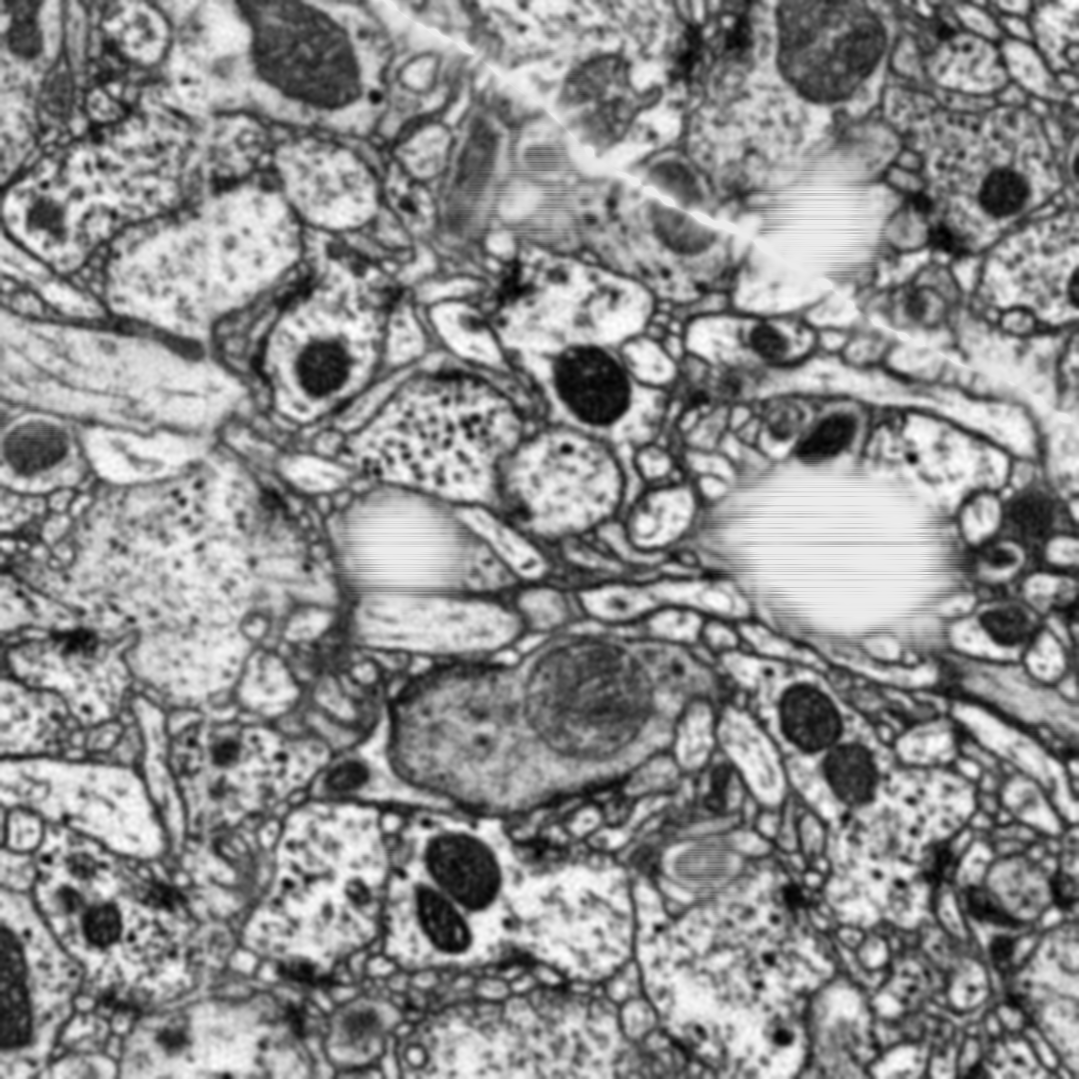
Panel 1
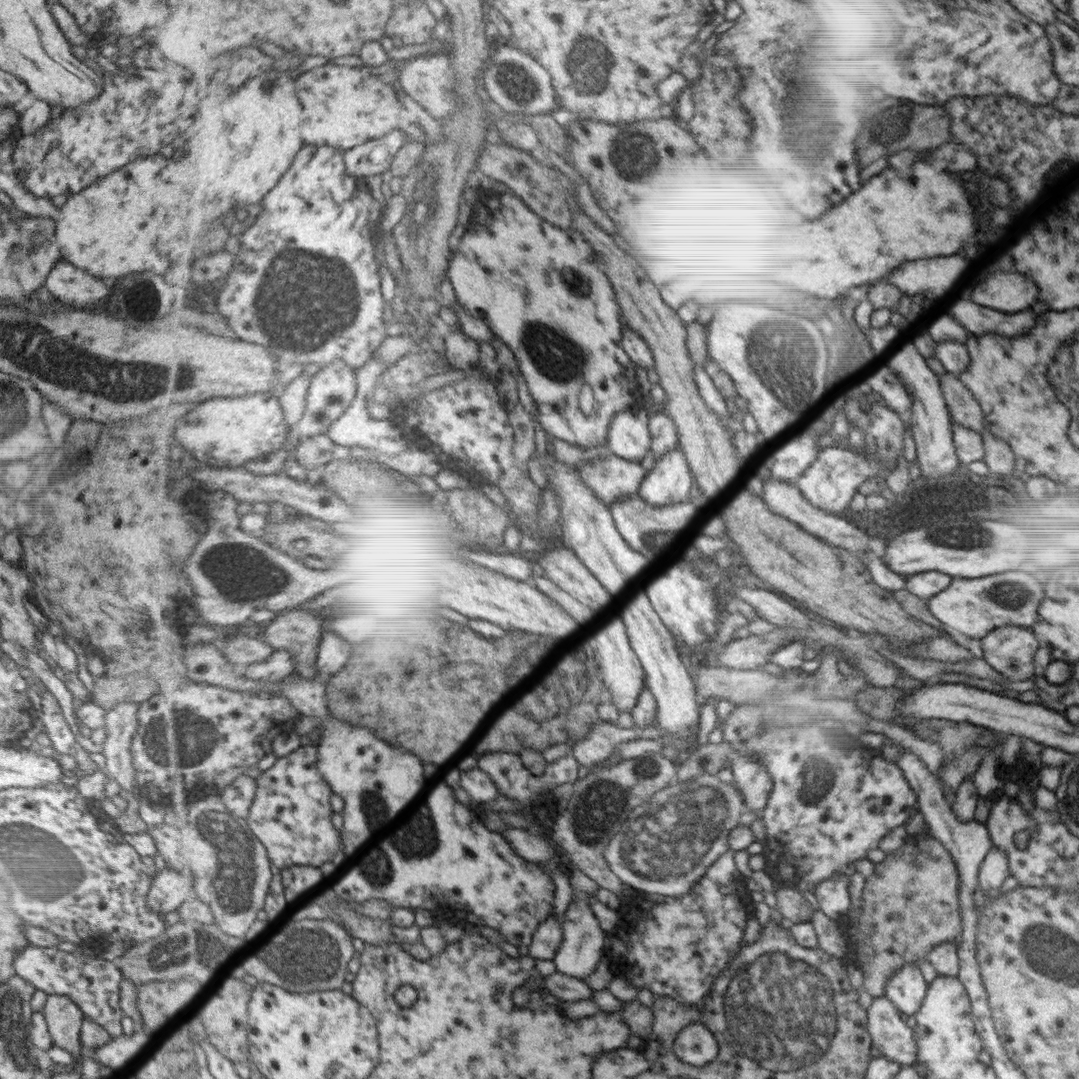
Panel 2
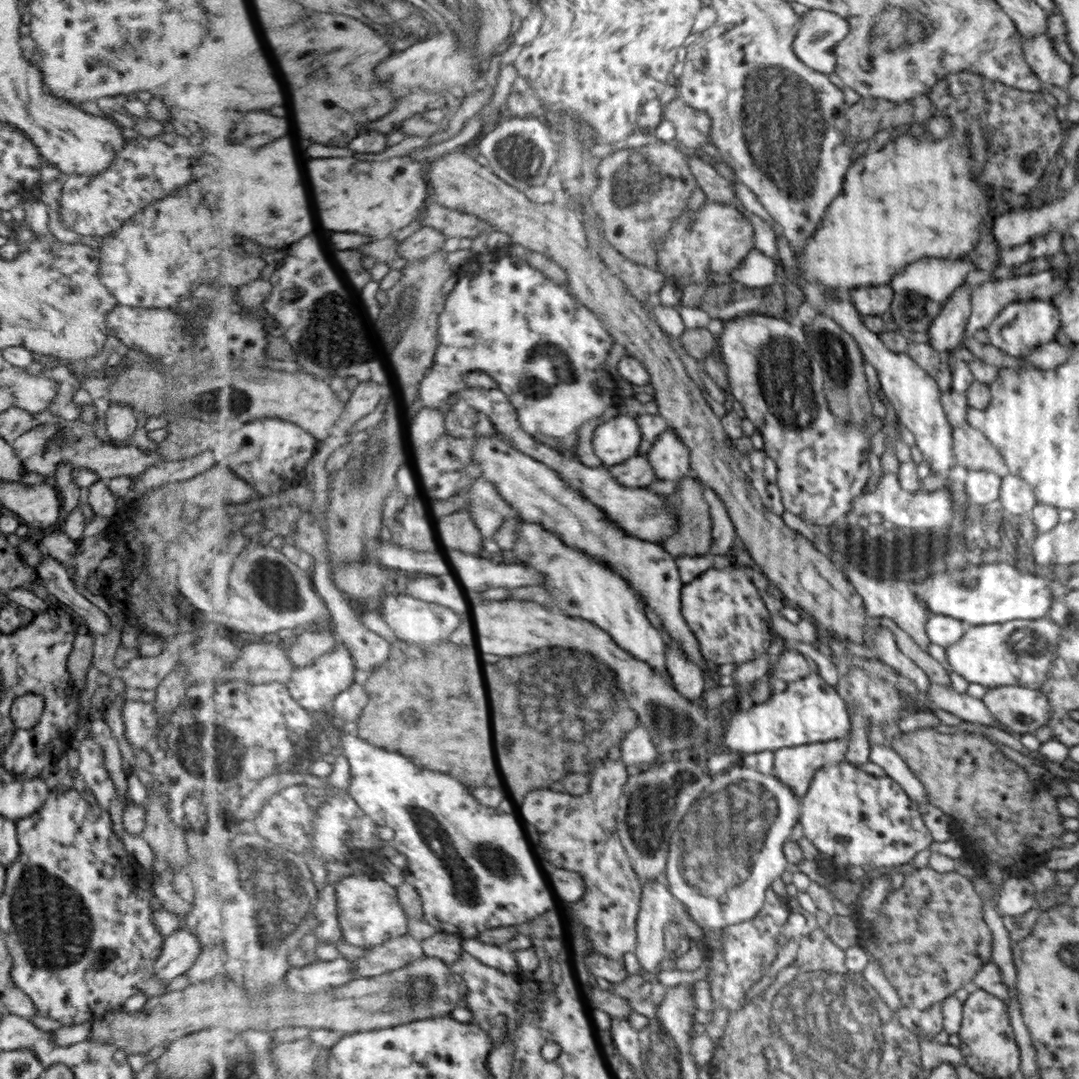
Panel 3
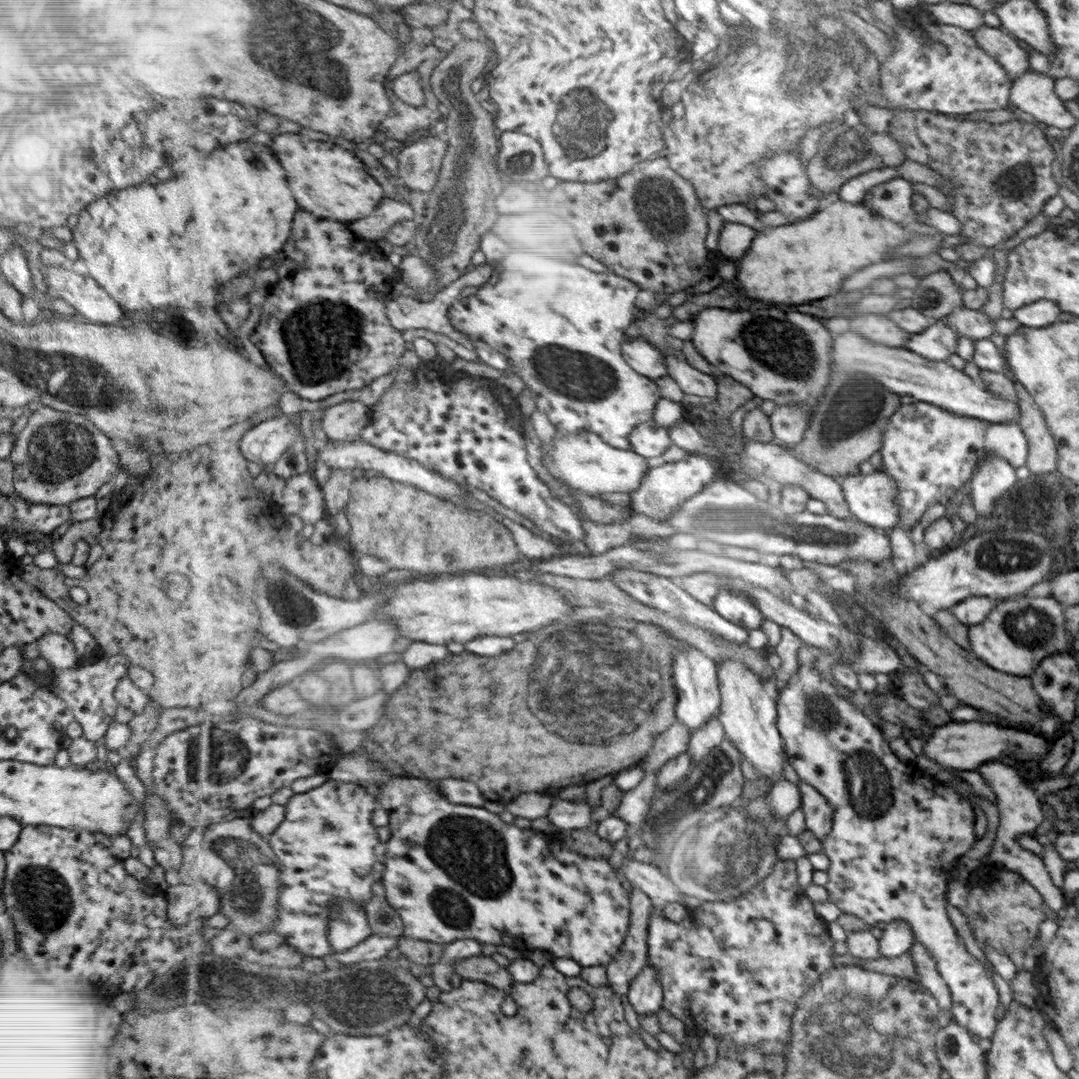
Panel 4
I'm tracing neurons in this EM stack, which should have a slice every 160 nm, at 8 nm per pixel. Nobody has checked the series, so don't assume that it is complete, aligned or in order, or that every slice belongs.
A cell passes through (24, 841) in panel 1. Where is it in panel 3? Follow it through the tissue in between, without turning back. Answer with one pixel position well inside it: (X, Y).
(0, 844)

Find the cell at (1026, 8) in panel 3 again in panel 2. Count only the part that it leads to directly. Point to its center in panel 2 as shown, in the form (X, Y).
(1034, 5)

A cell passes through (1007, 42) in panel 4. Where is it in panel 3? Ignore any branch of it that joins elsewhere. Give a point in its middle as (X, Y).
(1038, 52)

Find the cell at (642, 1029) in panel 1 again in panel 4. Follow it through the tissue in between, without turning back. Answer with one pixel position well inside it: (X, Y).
(646, 994)

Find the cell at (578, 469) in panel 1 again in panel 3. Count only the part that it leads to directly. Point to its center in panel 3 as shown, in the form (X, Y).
(637, 473)

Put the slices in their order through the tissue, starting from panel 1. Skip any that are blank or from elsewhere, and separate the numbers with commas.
1, 4, 2, 3

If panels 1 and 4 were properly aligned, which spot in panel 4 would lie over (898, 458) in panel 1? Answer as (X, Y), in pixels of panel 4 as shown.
(911, 443)

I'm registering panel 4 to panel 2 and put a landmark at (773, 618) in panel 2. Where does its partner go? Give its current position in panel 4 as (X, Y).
(831, 625)

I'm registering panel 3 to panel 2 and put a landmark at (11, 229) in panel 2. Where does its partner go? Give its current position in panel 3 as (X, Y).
(45, 272)

